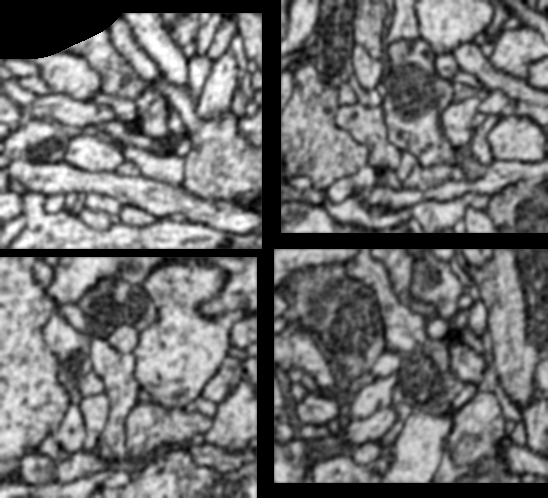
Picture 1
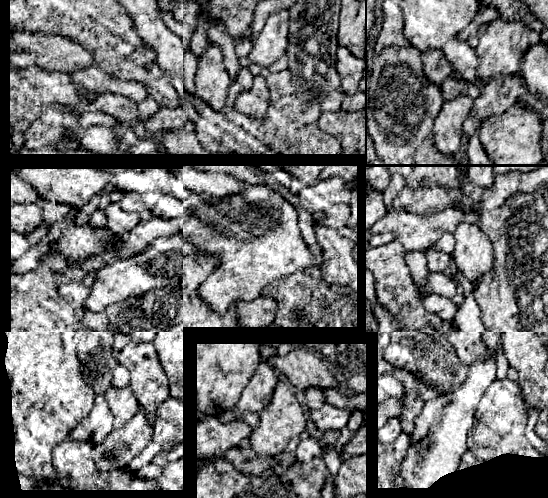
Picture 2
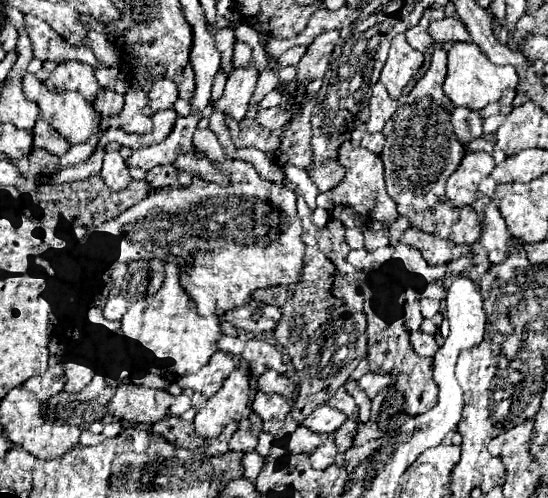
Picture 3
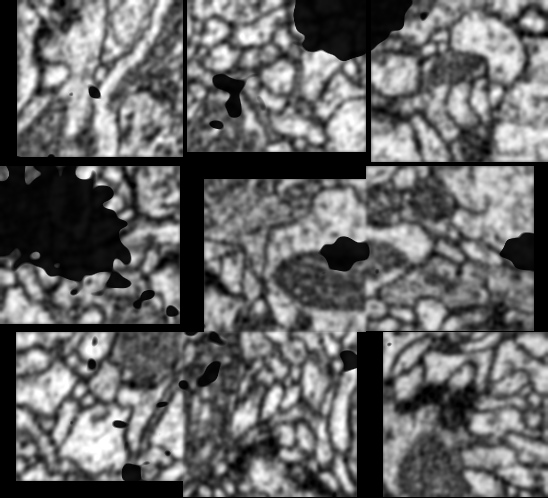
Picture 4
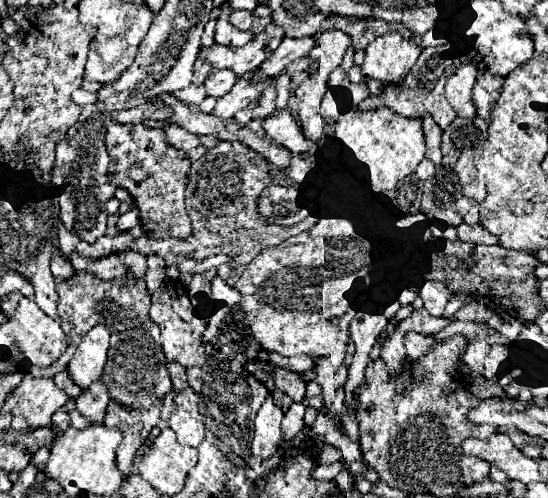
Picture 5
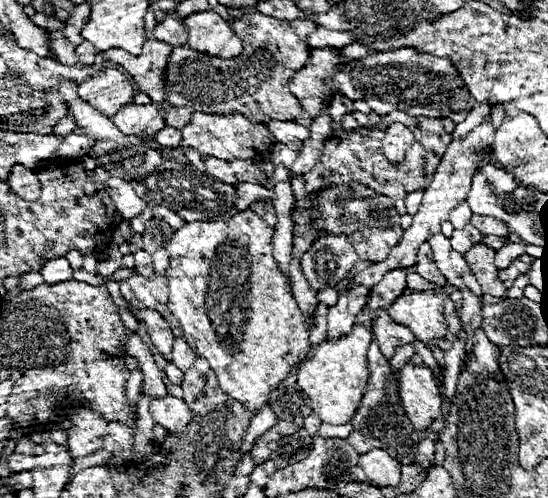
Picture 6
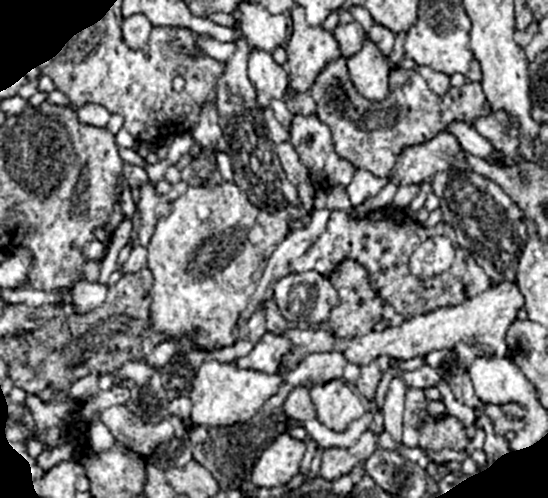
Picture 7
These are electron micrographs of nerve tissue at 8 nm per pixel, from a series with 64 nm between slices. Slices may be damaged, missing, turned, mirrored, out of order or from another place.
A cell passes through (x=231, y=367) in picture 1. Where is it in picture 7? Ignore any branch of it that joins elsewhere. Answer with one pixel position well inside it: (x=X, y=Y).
(x=297, y=406)

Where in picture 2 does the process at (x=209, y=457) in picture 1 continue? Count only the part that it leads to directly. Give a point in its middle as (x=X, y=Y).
(x=248, y=460)

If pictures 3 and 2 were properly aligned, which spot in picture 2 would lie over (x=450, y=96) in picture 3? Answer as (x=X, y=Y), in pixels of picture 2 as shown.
(x=414, y=44)

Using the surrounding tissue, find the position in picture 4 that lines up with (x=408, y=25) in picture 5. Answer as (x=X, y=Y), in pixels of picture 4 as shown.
(x=410, y=37)

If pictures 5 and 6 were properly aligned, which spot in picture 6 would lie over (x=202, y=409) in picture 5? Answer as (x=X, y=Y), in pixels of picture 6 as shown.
(x=144, y=134)

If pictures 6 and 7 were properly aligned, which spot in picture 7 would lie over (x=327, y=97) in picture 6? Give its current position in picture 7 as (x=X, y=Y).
(x=415, y=174)

